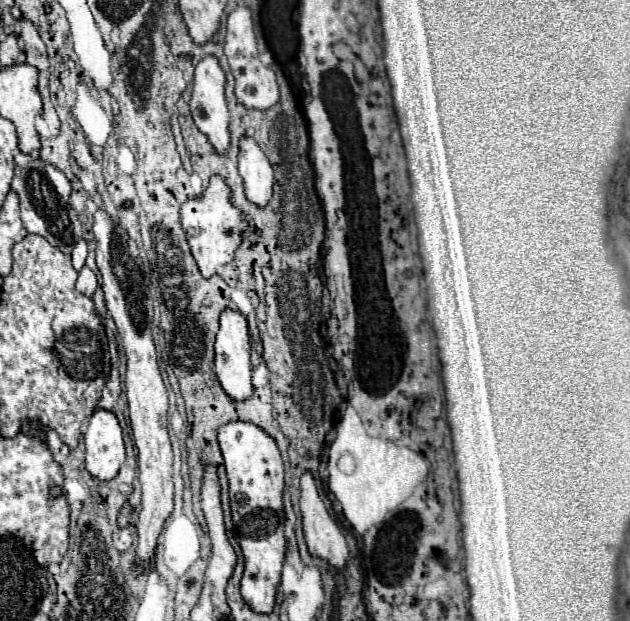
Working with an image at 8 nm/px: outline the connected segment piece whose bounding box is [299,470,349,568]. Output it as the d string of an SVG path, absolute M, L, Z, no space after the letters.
M309 470L301 476L299 506L303 516L303 534L309 552L317 558L329 560L329 564L335 568L343 568L349 558L345 536L331 520L323 500L317 494L315 478Z

